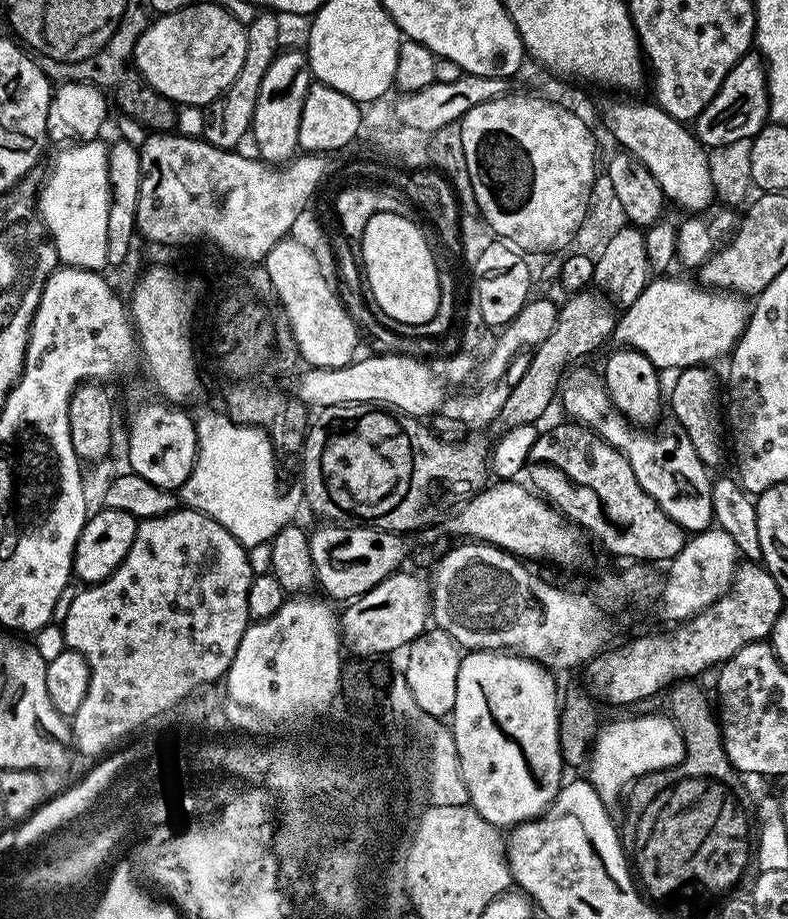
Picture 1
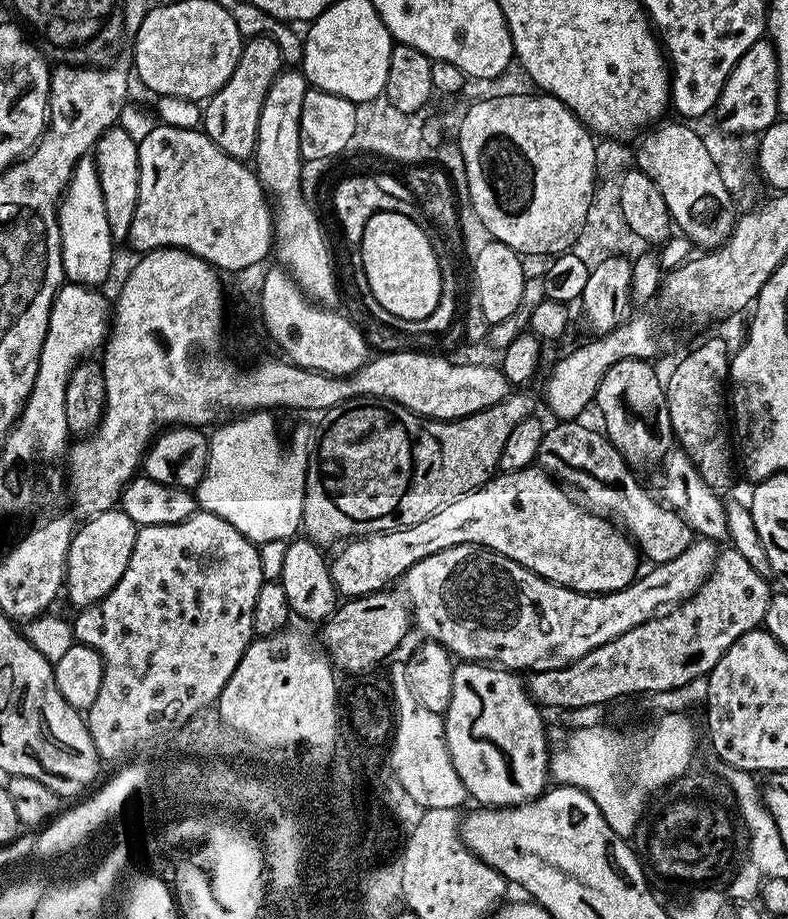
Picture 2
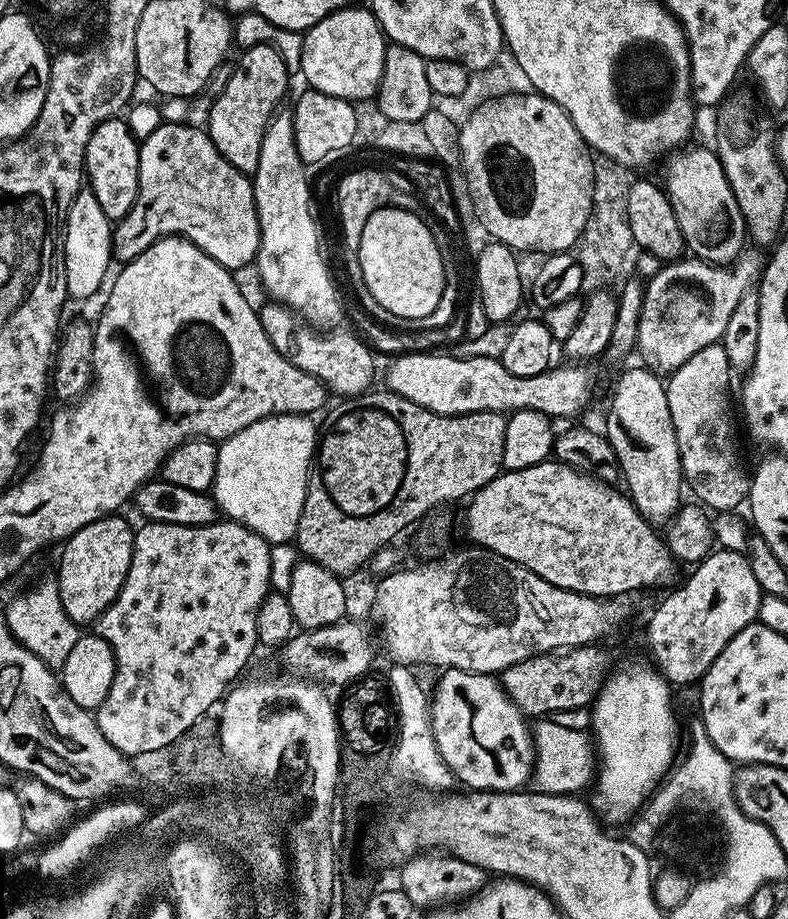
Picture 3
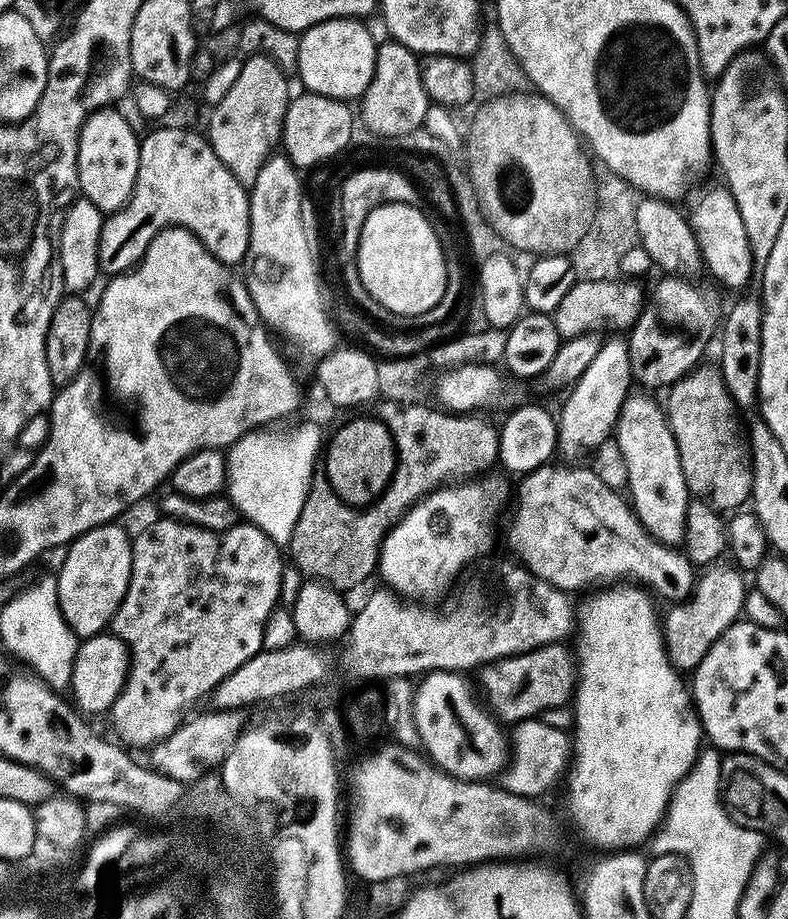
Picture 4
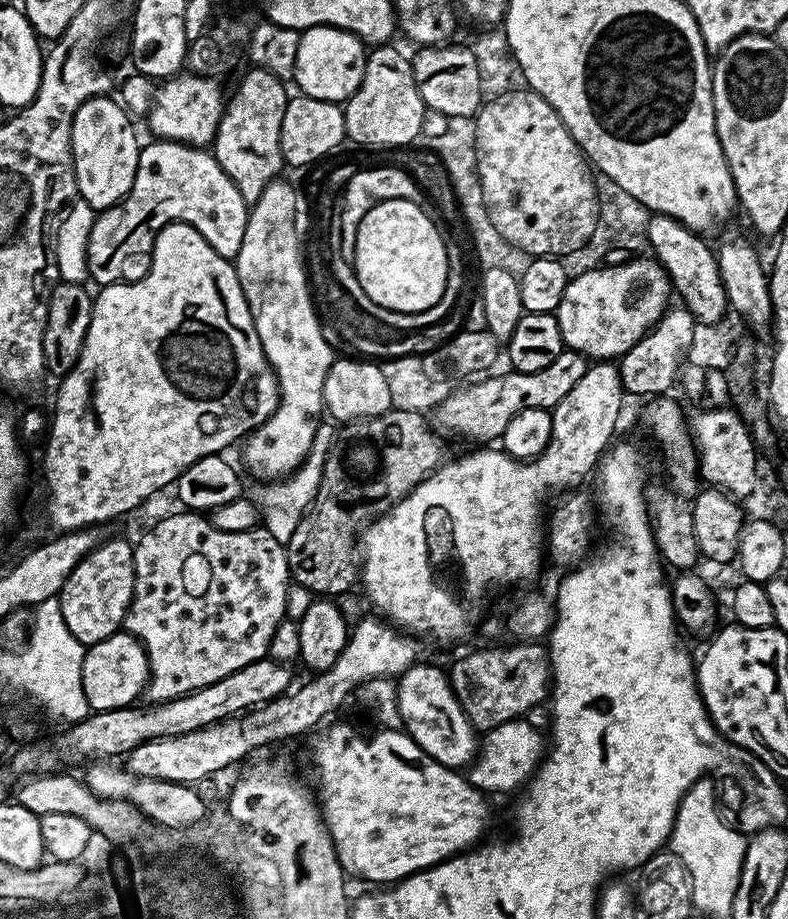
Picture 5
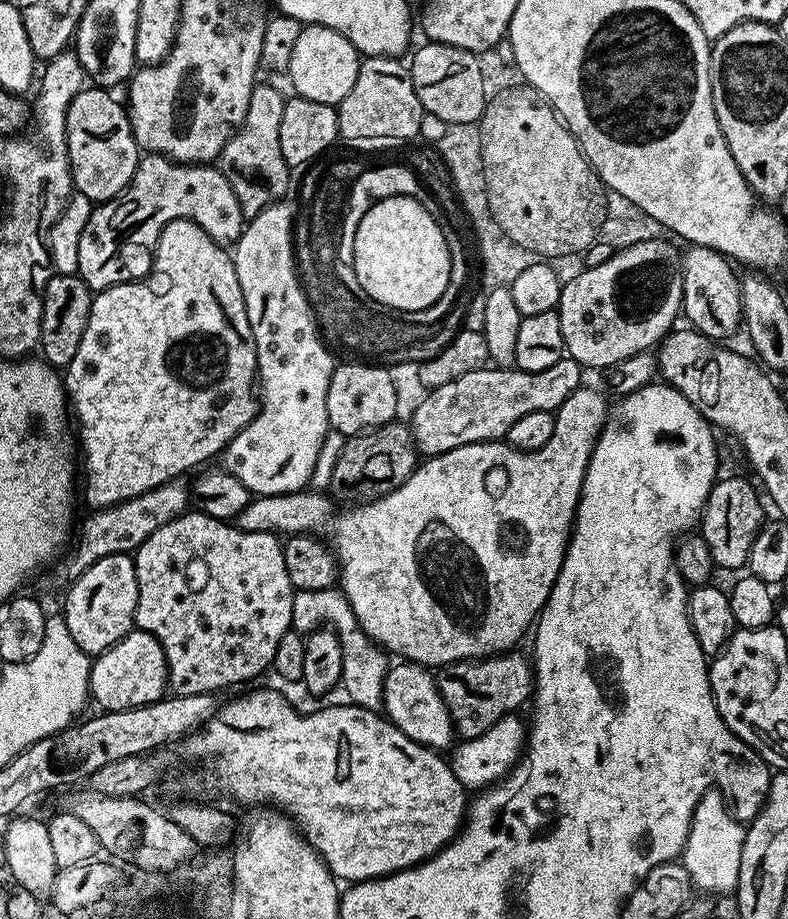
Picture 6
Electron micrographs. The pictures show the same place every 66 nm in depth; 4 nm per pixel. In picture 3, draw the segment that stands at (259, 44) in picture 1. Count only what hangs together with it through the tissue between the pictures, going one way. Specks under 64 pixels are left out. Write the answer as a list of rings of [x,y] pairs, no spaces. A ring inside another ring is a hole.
[[[256,45],[239,53],[240,61],[232,68],[224,89],[216,96],[208,112],[206,131],[218,154],[240,172],[251,174],[258,170],[258,154],[262,154],[262,134],[272,116],[281,107],[280,99],[288,92],[290,75],[278,50],[272,45]]]

